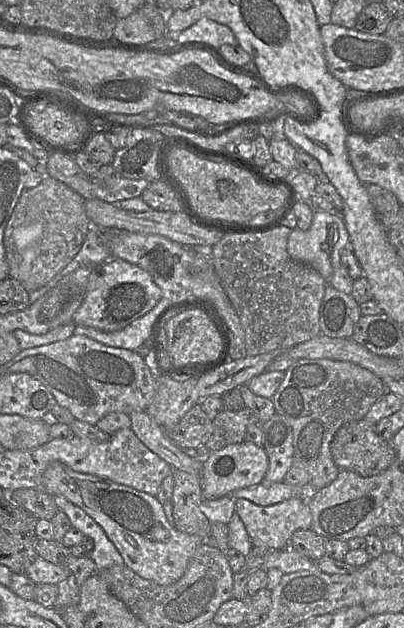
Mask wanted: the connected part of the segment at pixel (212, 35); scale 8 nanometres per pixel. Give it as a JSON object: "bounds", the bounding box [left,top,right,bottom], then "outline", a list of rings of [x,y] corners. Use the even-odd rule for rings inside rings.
{"bounds":[175,18,238,49],"outline":[[[208,18],[199,19],[175,38],[179,44],[177,47],[192,43],[206,44],[217,49],[224,44],[238,45],[236,37],[229,27]]]}

